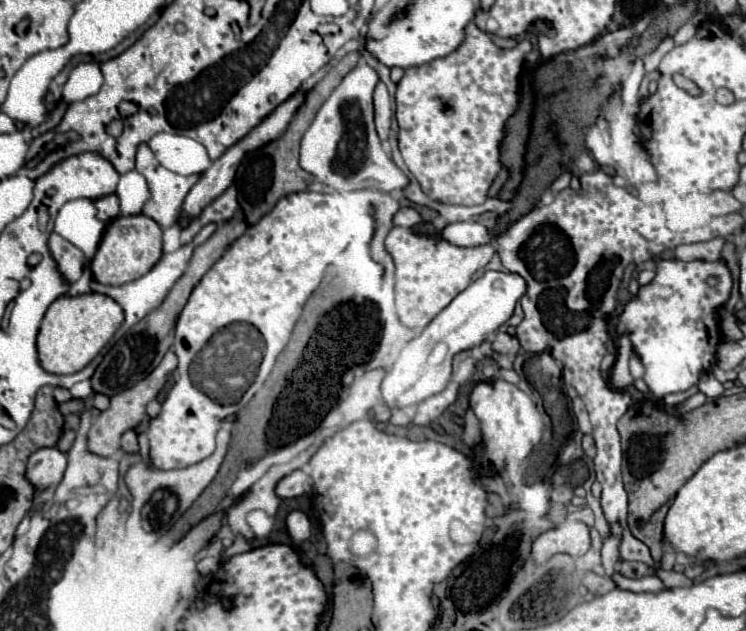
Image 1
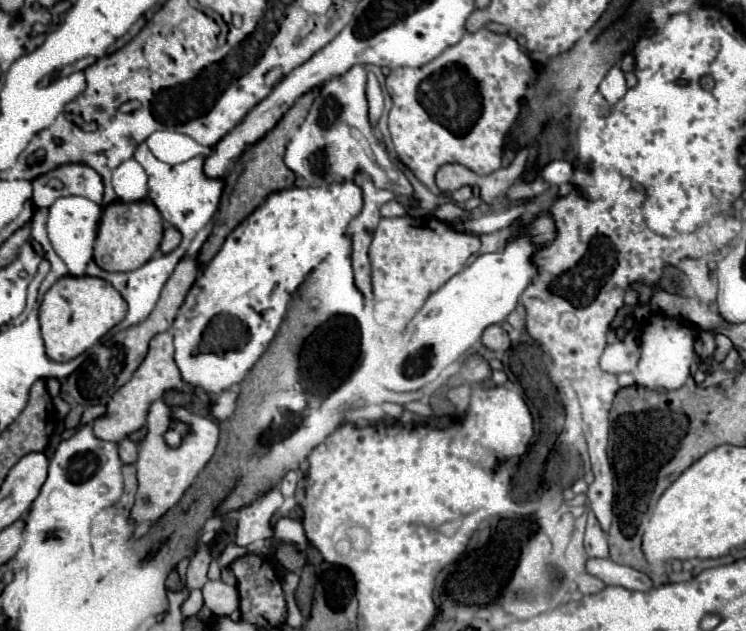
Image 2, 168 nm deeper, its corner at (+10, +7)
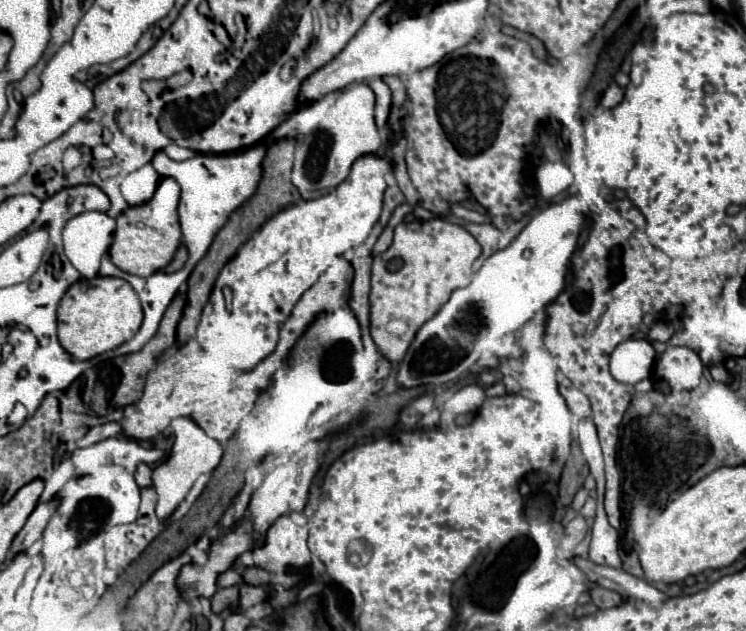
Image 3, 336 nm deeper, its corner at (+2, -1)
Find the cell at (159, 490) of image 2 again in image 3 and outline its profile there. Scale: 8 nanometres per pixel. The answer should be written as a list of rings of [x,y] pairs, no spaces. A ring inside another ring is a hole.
[[[176,418],[172,422],[172,430],[176,430],[176,440],[170,452],[170,458],[166,462],[162,462],[158,468],[154,468],[152,472],[152,480],[154,480],[154,490],[158,494],[158,506],[156,506],[156,516],[160,520],[166,520],[176,506],[186,498],[186,494],[190,492],[192,484],[196,482],[196,478],[200,474],[208,474],[212,472],[220,458],[222,458],[222,446],[208,438],[206,432],[190,418]]]

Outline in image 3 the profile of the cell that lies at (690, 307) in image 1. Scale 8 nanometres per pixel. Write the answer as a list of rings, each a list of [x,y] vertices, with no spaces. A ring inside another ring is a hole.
[[[670,346],[666,352],[660,354],[656,362],[656,376],[668,380],[670,386],[680,390],[696,388],[702,376],[702,362],[698,354],[690,348]]]

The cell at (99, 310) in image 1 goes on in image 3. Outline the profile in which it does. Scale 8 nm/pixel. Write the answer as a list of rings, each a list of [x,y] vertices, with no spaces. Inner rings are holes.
[[[96,276],[92,280],[80,278],[68,288],[60,302],[58,340],[76,360],[90,360],[128,342],[138,332],[142,316],[140,298],[126,280],[114,276]]]

